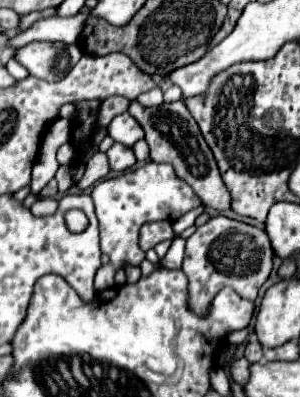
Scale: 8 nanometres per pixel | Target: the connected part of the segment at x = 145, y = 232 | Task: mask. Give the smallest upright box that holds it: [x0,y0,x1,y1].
[139,220,175,252]

